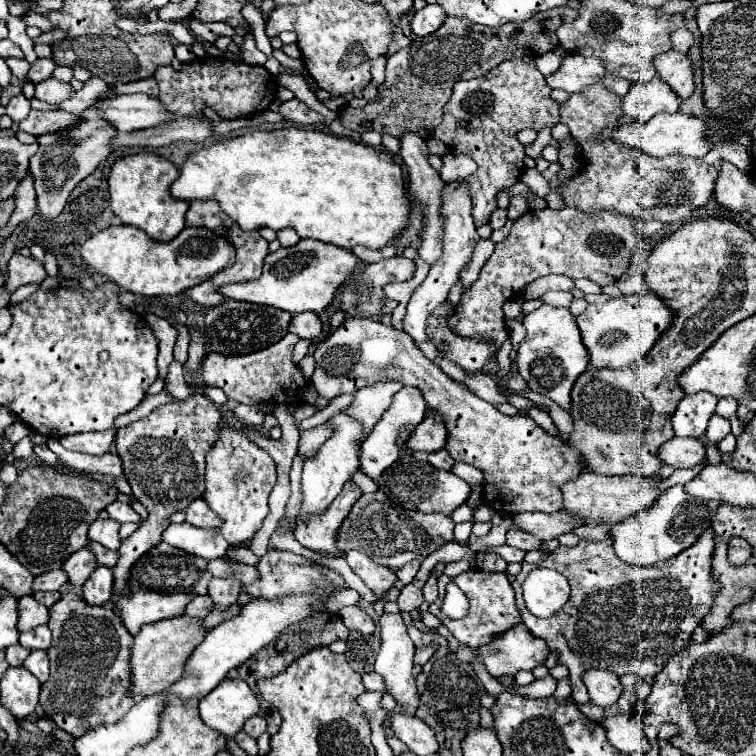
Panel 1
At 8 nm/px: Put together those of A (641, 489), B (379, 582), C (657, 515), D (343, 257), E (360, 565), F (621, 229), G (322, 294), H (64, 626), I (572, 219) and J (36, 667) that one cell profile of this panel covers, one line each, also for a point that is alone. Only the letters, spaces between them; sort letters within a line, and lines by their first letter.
A
B E
C
D G
F I
H
J

